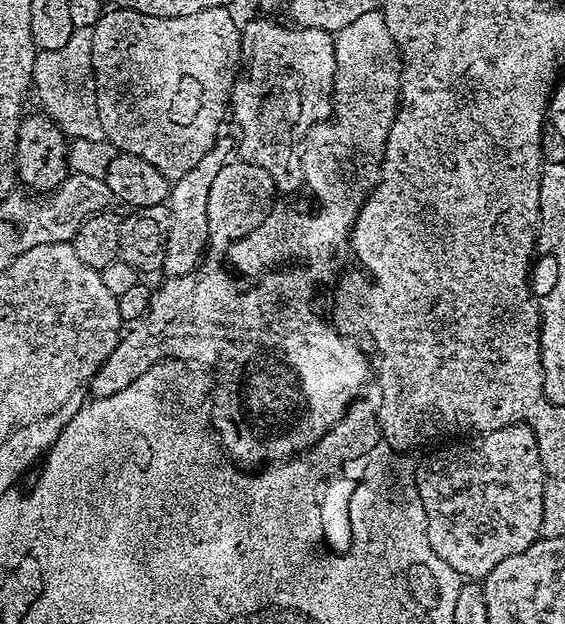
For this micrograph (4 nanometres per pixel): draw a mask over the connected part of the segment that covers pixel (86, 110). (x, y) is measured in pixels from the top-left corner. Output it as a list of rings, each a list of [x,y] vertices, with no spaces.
[[[93,29],[74,31],[71,41],[63,49],[38,51],[33,66],[35,95],[41,98],[40,110],[56,123],[70,140],[99,141],[105,138],[97,112],[97,86],[91,65]]]

